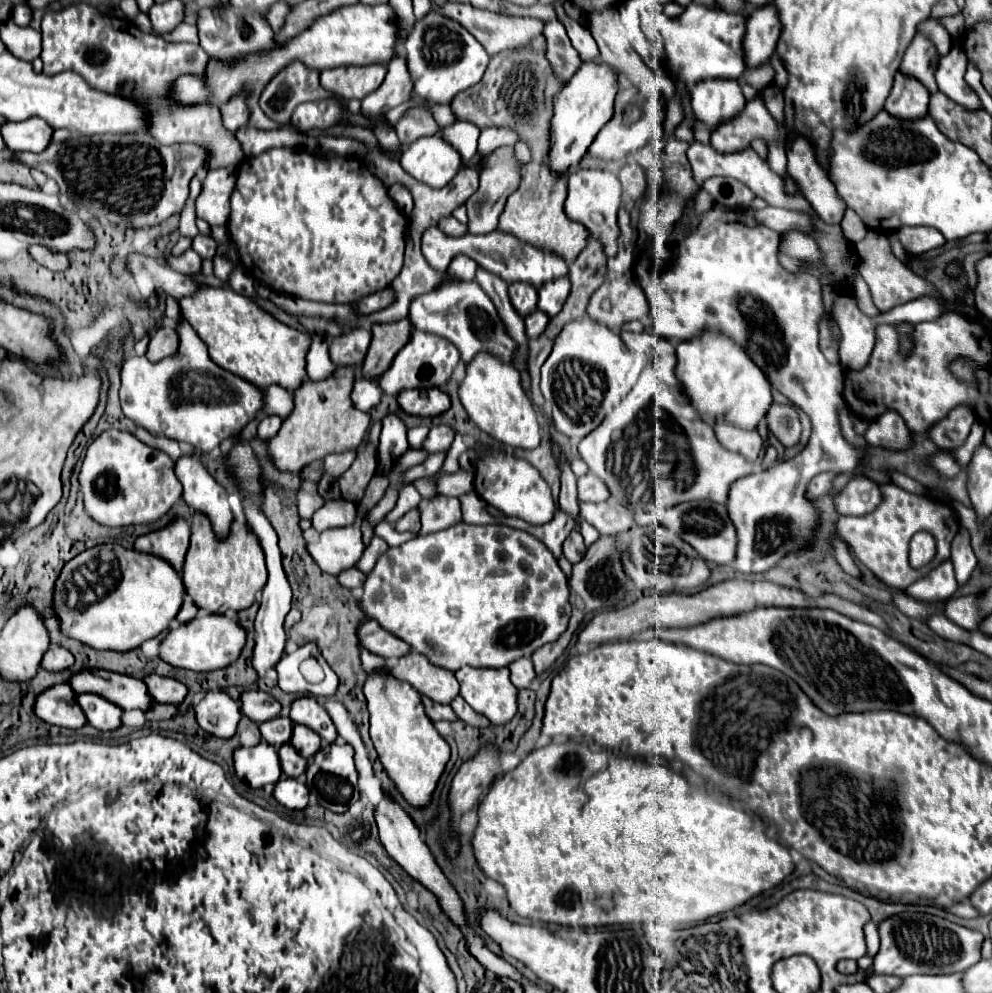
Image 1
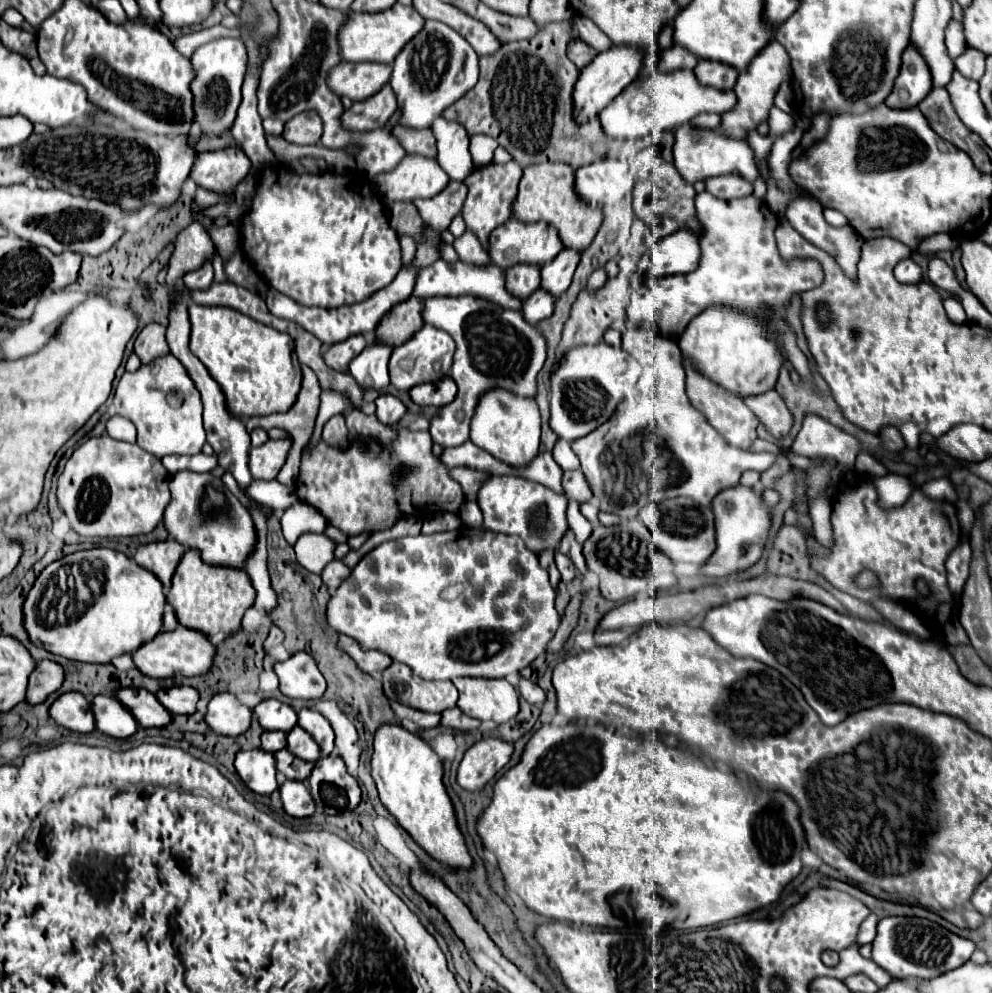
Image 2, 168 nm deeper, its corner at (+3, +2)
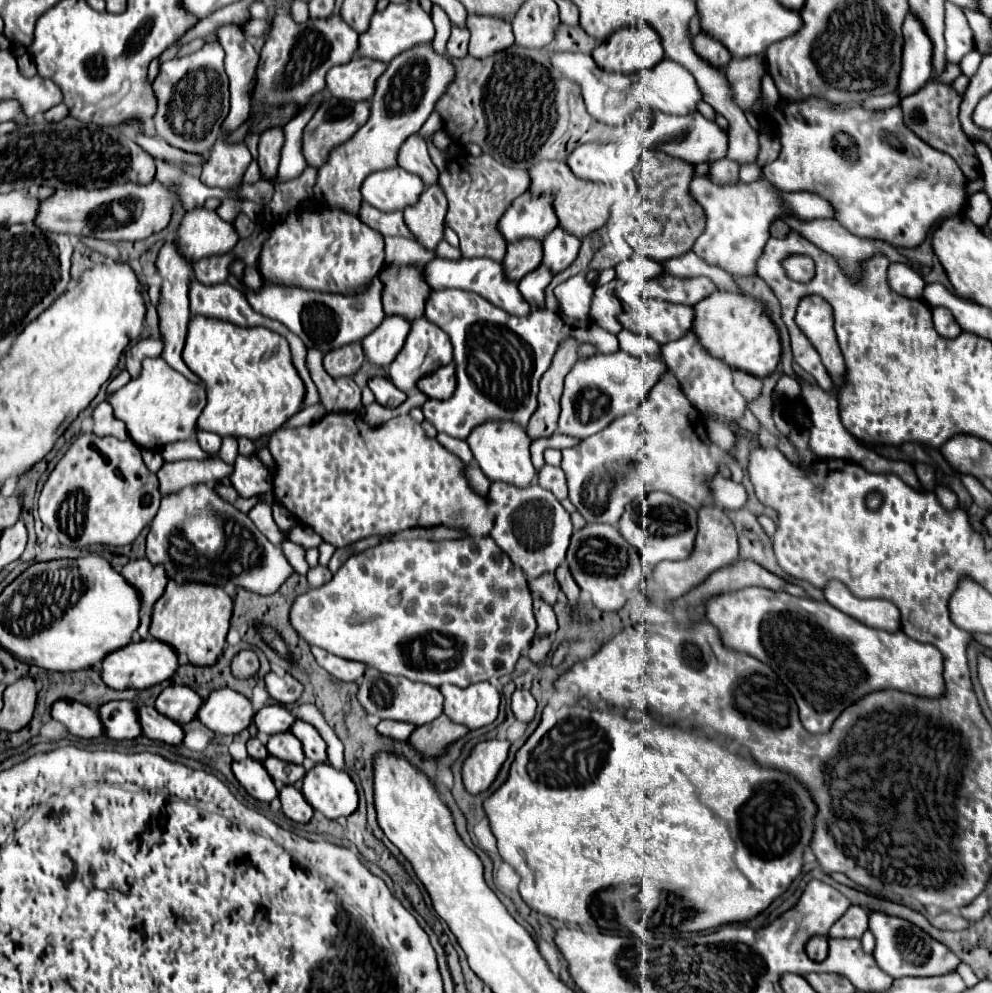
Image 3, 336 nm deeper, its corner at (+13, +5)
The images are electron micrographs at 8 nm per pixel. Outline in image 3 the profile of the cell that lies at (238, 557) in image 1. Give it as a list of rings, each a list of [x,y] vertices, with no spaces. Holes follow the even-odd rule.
[[[168,583],[164,595],[154,605],[150,635],[168,643],[178,655],[186,655],[190,665],[210,667],[222,655],[230,617],[232,599],[220,587],[202,587],[202,583],[186,583],[186,587],[178,587],[176,583]]]

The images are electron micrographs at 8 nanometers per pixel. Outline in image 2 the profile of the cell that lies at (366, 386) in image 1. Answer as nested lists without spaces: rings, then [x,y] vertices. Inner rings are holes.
[[[372,342],[364,352],[352,360],[350,374],[364,390],[382,390],[388,386],[388,358],[392,348]]]

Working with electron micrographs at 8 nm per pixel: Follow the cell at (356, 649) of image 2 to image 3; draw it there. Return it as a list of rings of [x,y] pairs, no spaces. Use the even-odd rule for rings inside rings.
[[[312,647],[310,649],[316,663],[326,669],[332,677],[340,679],[340,681],[356,681],[358,677],[364,675],[364,669],[366,665],[364,663],[354,663],[354,661],[348,661],[348,659],[338,659],[336,655],[328,655],[328,651],[322,651],[320,647]]]

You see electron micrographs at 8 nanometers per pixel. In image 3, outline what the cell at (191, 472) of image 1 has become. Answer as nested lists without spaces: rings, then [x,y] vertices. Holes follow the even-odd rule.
[[[208,485],[184,487],[176,495],[162,497],[162,505],[150,525],[146,557],[162,565],[174,583],[204,583],[224,587],[232,581],[250,593],[272,595],[294,573],[286,555],[274,547],[234,505],[222,501]]]

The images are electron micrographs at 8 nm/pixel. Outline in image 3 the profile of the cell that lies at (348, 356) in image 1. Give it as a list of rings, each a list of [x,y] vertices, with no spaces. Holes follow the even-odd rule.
[[[350,343],[346,347],[340,347],[338,351],[330,351],[324,357],[326,371],[338,379],[338,377],[352,377],[364,363],[364,353],[358,343]]]

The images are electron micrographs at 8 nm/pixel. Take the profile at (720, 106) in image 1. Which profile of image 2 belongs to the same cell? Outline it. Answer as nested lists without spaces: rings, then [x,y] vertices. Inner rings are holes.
[[[698,62],[694,74],[702,86],[712,86],[716,90],[732,90],[738,72],[730,66],[720,66],[720,62]]]

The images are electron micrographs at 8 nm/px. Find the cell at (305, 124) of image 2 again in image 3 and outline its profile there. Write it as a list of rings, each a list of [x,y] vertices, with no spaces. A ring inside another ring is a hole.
[[[282,127],[268,129],[260,135],[258,165],[260,165],[260,175],[262,175],[264,181],[274,181],[276,179],[280,149],[282,149]]]

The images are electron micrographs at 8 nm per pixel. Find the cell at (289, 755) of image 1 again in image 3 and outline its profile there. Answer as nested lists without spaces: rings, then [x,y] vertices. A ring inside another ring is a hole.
[[[268,757],[266,763],[264,763],[266,771],[270,773],[270,777],[274,779],[276,787],[282,789],[286,785],[294,785],[298,781],[304,779],[306,771],[302,765],[294,765],[294,763],[286,763],[286,761],[280,761],[280,759],[272,759]]]

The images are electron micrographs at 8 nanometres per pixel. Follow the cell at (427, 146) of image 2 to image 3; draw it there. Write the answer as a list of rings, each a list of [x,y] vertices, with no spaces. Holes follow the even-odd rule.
[[[412,135],[410,139],[406,139],[402,151],[398,153],[398,165],[408,173],[418,175],[424,187],[430,187],[438,181],[438,169],[432,163],[426,141],[420,135]]]

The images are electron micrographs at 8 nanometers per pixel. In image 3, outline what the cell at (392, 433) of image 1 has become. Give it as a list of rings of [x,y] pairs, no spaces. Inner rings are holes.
[[[372,377],[368,381],[368,387],[374,391],[376,401],[384,407],[396,407],[406,399],[406,395],[390,379],[384,377]]]

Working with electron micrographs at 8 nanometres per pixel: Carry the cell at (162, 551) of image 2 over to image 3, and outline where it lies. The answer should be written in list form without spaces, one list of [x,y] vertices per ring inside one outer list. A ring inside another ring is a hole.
[[[148,559],[128,561],[128,565],[124,565],[120,573],[138,591],[142,607],[152,607],[156,599],[162,597],[168,583],[162,567],[154,567]]]

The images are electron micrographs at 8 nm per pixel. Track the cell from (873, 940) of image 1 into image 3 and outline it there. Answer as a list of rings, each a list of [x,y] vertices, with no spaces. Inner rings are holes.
[[[850,905],[850,909],[830,927],[830,937],[862,937],[862,933],[868,929],[868,913],[858,907]]]

